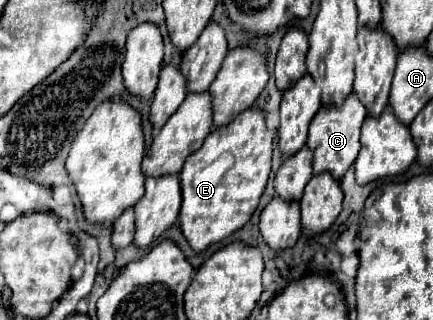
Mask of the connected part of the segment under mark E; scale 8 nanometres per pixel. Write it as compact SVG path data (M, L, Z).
M248 108L228 126L216 126L202 148L188 156L180 172L180 228L194 252L202 252L210 244L224 240L250 220L268 182L272 146L274 132L268 128L264 112Z

